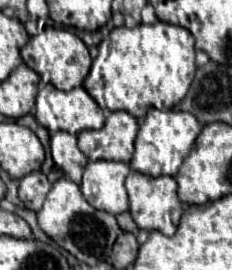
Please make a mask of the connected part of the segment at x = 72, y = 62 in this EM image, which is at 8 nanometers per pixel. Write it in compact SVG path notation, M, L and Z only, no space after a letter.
M45 28L43 32L35 34L23 48L21 48L23 62L35 70L43 82L51 82L59 90L73 90L83 84L85 76L91 68L91 56L87 46L81 38L77 38L73 32L63 28Z

